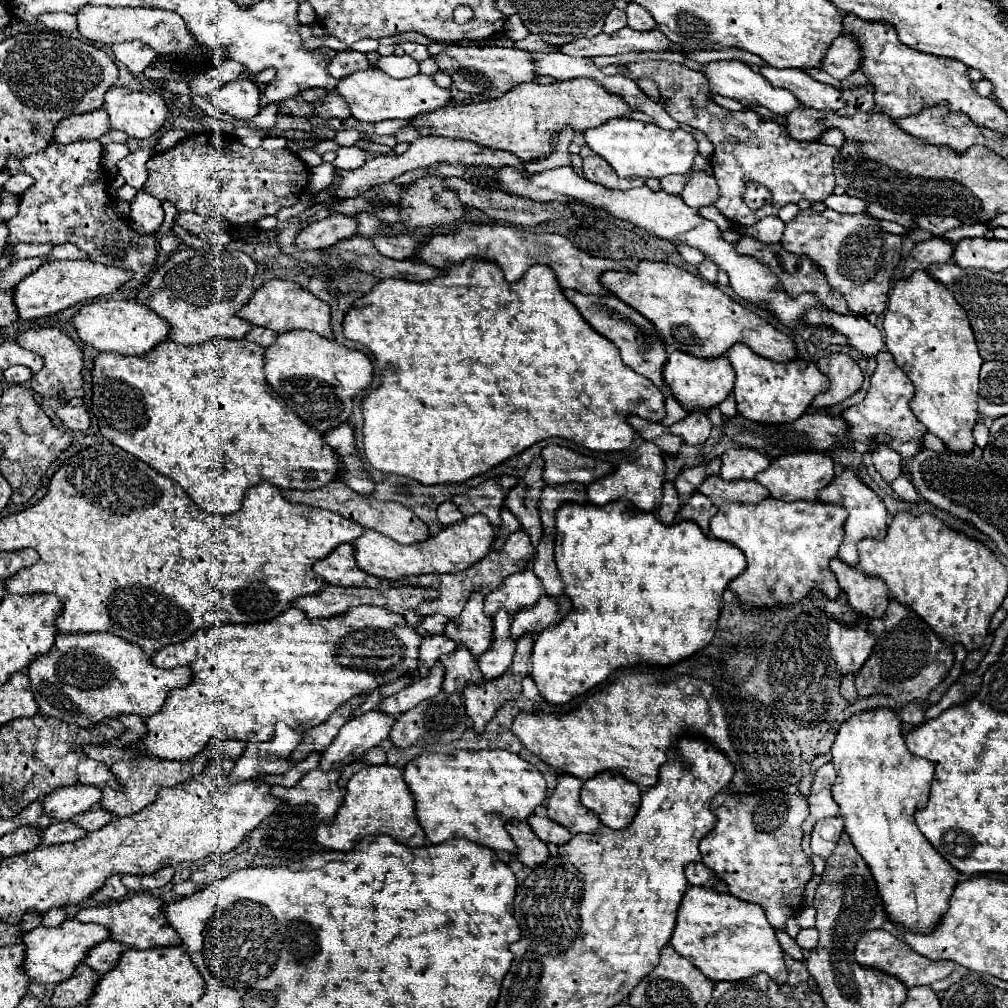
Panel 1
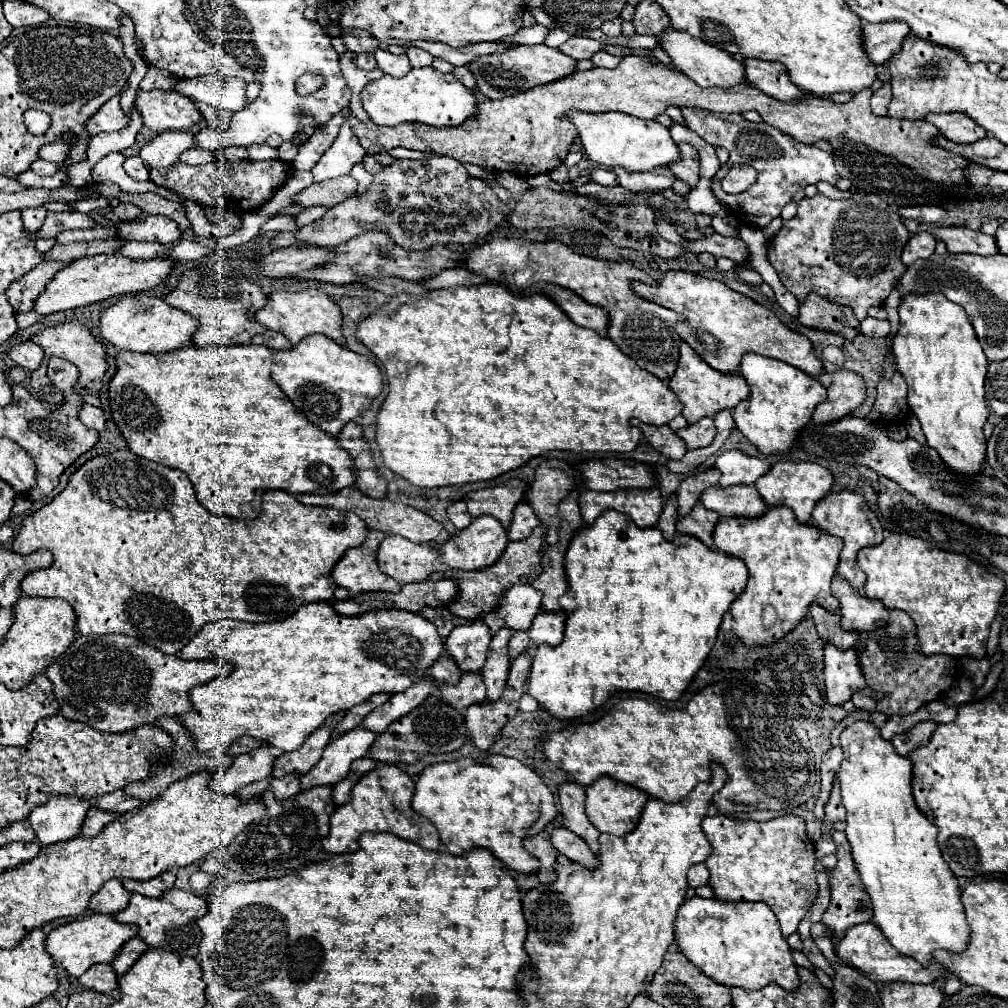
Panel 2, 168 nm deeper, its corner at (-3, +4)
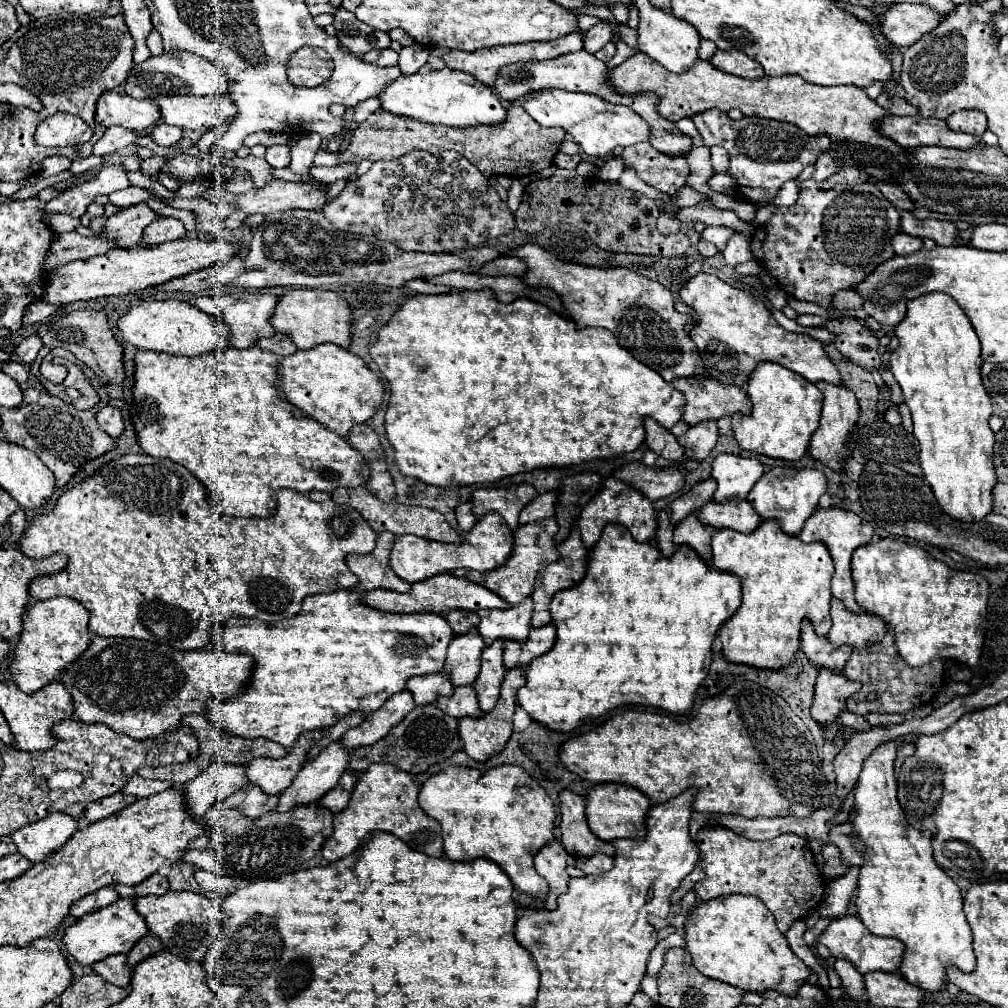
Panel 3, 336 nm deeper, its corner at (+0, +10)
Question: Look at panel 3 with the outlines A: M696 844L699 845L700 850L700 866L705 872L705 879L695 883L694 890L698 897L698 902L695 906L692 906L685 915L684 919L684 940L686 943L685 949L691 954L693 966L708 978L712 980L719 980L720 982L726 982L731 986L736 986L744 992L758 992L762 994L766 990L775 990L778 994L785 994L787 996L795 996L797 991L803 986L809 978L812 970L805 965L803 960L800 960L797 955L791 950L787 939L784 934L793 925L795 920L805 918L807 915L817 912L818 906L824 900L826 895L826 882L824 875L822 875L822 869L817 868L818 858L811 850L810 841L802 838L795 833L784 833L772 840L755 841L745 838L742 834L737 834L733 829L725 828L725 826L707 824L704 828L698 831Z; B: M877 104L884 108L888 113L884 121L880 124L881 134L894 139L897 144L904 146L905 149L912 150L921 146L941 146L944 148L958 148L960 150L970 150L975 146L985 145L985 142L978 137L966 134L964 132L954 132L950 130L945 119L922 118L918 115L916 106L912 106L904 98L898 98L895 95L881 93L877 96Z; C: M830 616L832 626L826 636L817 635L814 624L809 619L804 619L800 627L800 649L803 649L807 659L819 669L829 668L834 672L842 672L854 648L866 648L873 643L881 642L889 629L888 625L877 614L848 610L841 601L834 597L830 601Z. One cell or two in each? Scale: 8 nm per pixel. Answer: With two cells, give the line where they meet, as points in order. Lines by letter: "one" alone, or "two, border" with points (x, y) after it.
A: two, border (698, 901), (726, 894), (755, 895), (771, 912), (778, 930), (783, 935)
B: two, border (888, 113), (895, 115), (917, 115)
C: two, border (826, 636), (827, 640), (836, 647), (847, 644), (852, 649)

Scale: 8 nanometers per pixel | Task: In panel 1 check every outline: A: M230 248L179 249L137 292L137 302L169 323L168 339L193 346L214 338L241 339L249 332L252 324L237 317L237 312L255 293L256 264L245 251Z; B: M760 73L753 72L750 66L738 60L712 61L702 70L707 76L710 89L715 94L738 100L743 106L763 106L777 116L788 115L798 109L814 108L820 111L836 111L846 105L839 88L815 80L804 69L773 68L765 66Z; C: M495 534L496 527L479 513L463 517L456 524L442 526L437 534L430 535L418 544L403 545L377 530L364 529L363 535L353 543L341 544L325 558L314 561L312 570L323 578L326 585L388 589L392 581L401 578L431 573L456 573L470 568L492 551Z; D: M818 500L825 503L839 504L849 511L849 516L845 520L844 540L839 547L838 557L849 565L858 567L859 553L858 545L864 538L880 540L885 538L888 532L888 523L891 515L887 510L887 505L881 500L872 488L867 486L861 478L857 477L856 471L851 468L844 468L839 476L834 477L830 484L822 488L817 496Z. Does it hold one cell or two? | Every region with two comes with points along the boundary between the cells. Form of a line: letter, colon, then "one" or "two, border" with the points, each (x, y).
A: one
B: two, border (760, 72), (774, 86), (788, 89), (806, 107)
C: two, border (353, 543), (355, 562), (368, 573), (378, 577), (385, 577), (391, 581)
D: one

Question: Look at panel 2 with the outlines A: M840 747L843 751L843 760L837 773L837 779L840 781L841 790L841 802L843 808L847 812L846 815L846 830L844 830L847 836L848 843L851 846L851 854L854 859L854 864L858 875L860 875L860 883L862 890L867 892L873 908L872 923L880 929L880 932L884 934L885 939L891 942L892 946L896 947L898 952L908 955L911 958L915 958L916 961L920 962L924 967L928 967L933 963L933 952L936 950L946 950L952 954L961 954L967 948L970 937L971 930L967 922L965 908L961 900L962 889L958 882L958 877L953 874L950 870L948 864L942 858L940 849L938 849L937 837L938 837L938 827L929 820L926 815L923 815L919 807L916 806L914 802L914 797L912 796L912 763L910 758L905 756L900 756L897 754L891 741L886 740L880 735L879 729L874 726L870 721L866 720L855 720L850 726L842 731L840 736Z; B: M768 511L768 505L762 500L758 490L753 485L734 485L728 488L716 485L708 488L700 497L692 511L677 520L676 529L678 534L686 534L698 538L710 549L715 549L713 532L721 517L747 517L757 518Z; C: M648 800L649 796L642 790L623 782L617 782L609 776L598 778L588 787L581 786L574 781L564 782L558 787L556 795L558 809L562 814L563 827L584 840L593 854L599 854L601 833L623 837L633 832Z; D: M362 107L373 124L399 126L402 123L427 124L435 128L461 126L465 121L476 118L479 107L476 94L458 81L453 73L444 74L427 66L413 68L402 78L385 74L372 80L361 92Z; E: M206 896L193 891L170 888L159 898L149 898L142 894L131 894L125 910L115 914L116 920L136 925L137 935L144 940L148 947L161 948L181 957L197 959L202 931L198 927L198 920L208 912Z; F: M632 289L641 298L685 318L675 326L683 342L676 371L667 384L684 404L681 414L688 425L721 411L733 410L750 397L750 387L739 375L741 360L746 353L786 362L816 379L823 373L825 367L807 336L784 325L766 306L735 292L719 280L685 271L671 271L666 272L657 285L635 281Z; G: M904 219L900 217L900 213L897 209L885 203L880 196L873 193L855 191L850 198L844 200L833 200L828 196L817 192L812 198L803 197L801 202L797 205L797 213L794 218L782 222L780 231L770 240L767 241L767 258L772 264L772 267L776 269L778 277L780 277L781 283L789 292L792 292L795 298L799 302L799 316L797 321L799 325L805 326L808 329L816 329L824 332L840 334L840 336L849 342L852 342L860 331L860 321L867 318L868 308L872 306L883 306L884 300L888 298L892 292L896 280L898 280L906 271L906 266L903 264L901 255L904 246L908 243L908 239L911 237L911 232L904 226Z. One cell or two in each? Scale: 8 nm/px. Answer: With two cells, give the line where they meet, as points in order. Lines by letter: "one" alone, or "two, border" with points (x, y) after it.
A: one
B: two, border (700, 500), (704, 507), (715, 511), (720, 517)
C: two, border (585, 787), (585, 815), (601, 832)
D: one
E: one
F: two, border (683, 341), (706, 363), (718, 371), (722, 373), (738, 373)
G: two, border (799, 303), (812, 292), (817, 293), (834, 303), (845, 305), (859, 321)

